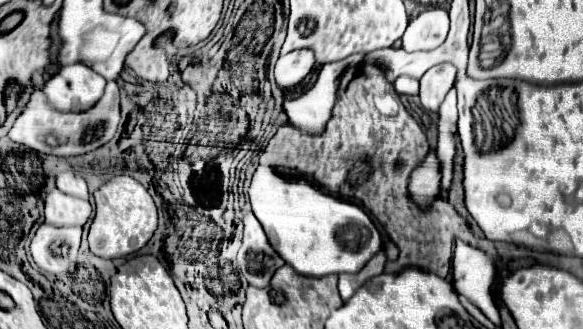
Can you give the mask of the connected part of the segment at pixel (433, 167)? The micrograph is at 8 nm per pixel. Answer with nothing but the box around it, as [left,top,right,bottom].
[410,151,440,207]

